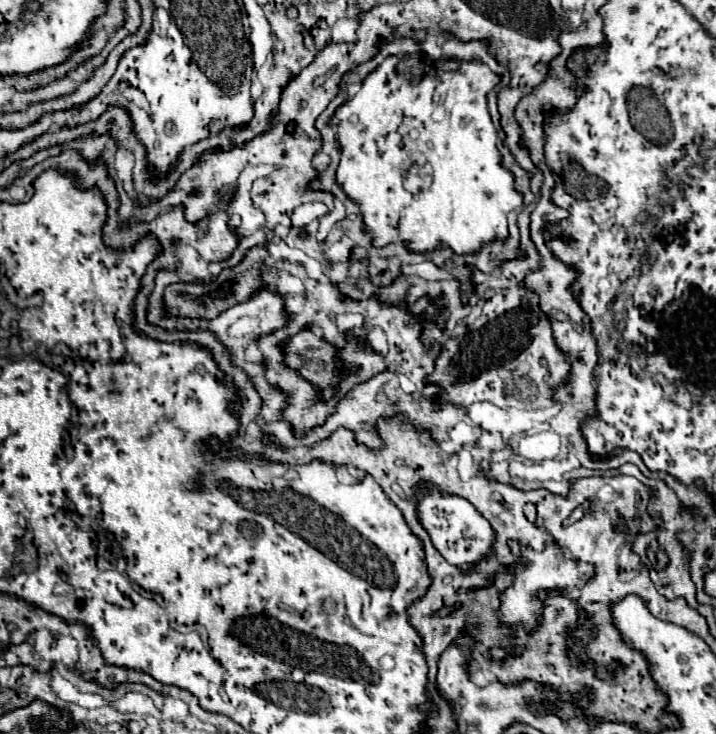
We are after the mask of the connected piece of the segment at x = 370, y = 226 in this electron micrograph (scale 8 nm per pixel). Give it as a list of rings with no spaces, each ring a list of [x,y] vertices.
[[[387,57],[381,67],[377,67],[371,75],[367,75],[367,79],[361,83],[359,93],[355,97],[351,97],[349,103],[339,107],[335,113],[335,117],[339,119],[337,137],[341,141],[341,151],[343,151],[341,163],[337,169],[337,181],[343,187],[343,191],[353,201],[359,203],[365,227],[367,227],[367,231],[373,233],[373,245],[383,247],[387,243],[395,243],[397,239],[401,239],[401,241],[409,241],[409,247],[413,251],[427,251],[427,249],[437,247],[437,243],[445,243],[457,255],[463,255],[463,253],[477,251],[483,243],[487,243],[495,237],[507,237],[507,213],[521,205],[521,195],[513,187],[513,175],[501,167],[501,159],[495,149],[497,133],[493,129],[493,121],[489,119],[489,111],[487,111],[485,95],[491,91],[491,87],[495,87],[499,83],[499,77],[493,75],[481,63],[463,63],[459,71],[451,73],[451,79],[447,83],[439,83],[435,73],[427,75],[419,83],[411,83],[409,75],[395,73],[395,67],[397,67],[397,57]]]

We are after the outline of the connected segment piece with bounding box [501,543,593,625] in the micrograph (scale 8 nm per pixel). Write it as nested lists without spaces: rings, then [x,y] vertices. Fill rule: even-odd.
[[[509,543],[511,551],[515,555],[523,555],[527,561],[531,561],[531,565],[527,569],[519,569],[517,577],[511,585],[511,589],[507,589],[501,595],[501,623],[507,625],[523,625],[525,621],[533,621],[539,613],[541,613],[541,601],[537,599],[537,591],[539,589],[553,589],[553,587],[565,587],[565,585],[577,585],[581,587],[591,575],[593,575],[593,567],[587,563],[575,563],[573,559],[565,557],[563,551],[555,545],[545,547],[543,553],[535,553],[527,547],[519,547],[517,543]]]

